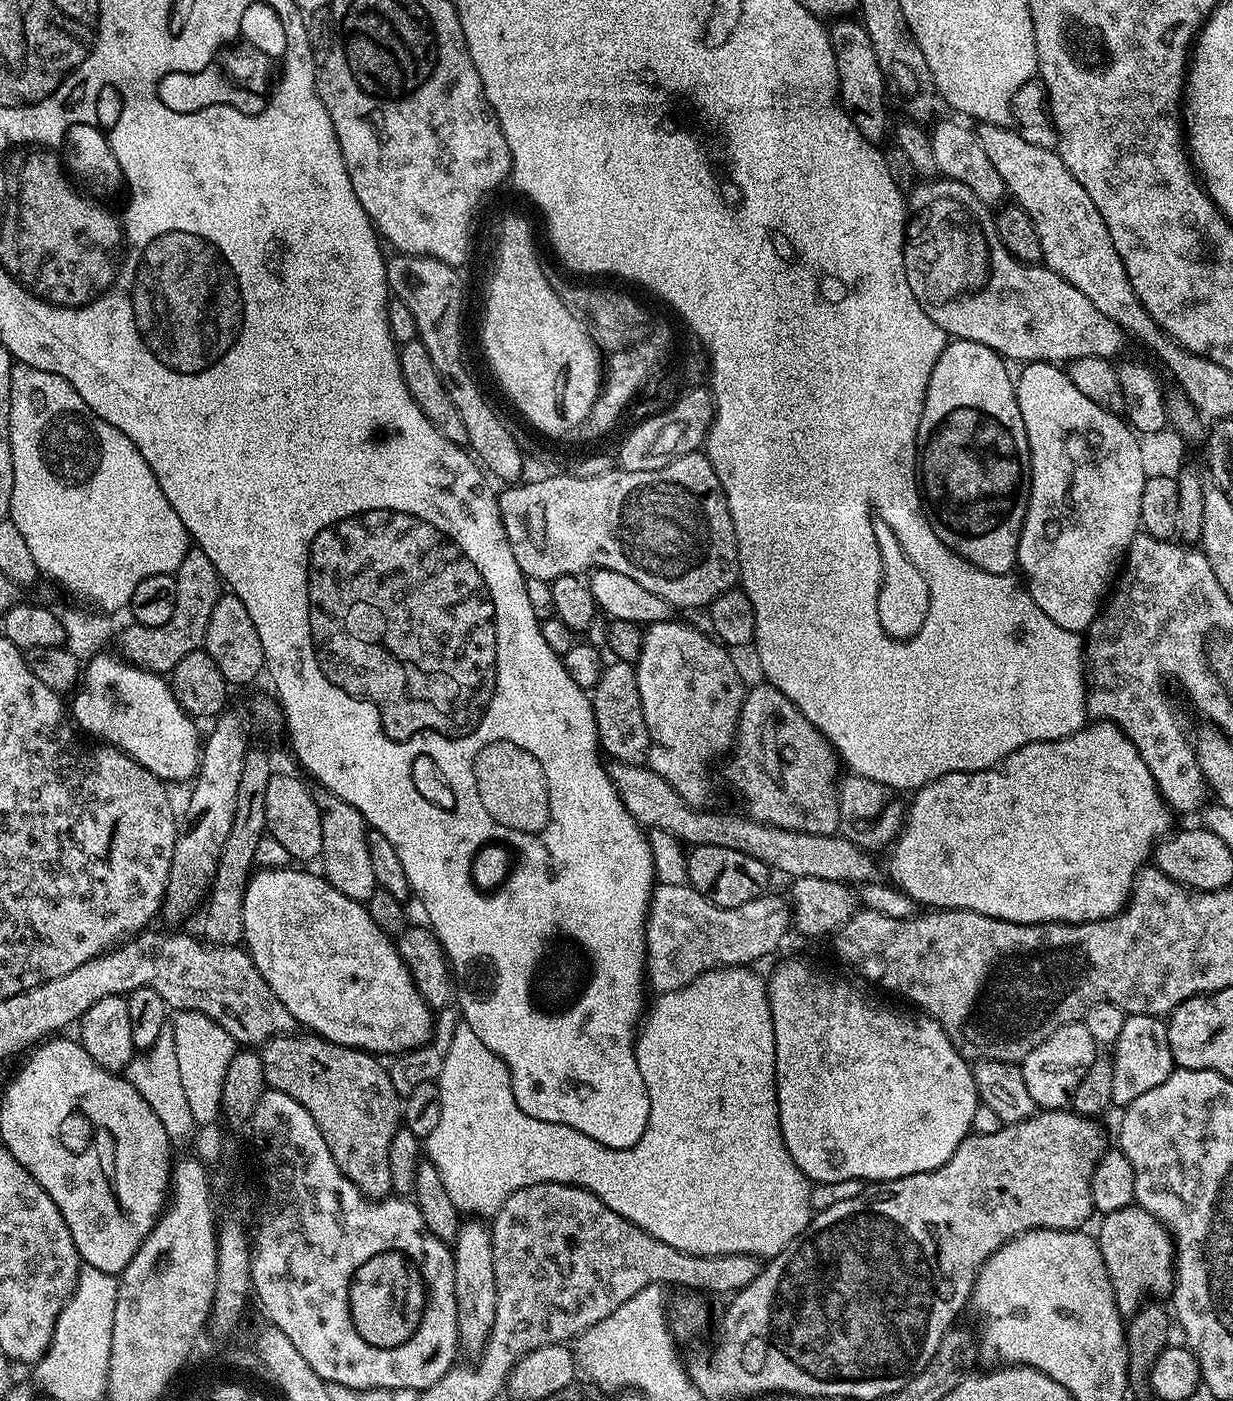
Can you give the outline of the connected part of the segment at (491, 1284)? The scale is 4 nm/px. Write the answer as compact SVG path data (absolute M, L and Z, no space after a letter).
M468 1220L461 1223L460 1230L452 1241L452 1261L454 1262L455 1316L459 1336L457 1345L463 1351L465 1349L472 1354L478 1354L484 1348L489 1332L493 1328L497 1305L492 1237L489 1227L483 1221Z

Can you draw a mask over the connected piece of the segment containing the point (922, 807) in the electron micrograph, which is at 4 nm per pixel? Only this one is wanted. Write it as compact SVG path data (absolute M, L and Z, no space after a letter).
M1108 720L1089 723L1064 740L1039 740L1022 746L1001 764L987 768L984 772L946 774L924 785L913 796L916 797L912 804L910 800L906 808L904 826L890 848L892 857L888 860L888 868L886 864L886 876L887 872L889 876L887 879L916 901L917 905L927 906L932 910L961 908L967 912L986 914L990 918L1019 924L1085 924L1117 916L1128 903L1128 898L1132 895L1132 883L1136 881L1140 869L1149 863L1158 841L1169 835L1174 828L1173 813L1160 796L1146 762L1142 762L1142 754L1138 754L1134 742L1126 738L1124 731Z

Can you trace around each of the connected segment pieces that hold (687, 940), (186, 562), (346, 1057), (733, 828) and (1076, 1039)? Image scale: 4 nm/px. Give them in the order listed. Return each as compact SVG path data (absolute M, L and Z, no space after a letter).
M685 882L683 884L661 884L657 883L655 887L652 889L652 899L648 901L648 921L644 923L644 941L646 942L646 950L648 951L646 957L646 980L650 985L651 991L653 988L653 993L659 994L661 992L673 992L674 990L682 990L682 986L690 986L690 982L694 982L694 978L698 978L703 972L708 972L712 968L735 968L737 966L752 966L755 965L755 960L760 960L763 956L768 956L772 951L775 950L776 947L779 946L780 943L784 940L784 935L787 934L788 928L790 932L790 925L793 923L792 913L790 911L789 905L786 903L785 897L784 900L780 896L772 896L773 894L765 894L759 896L757 900L751 900L750 902L746 902L742 906L738 906L737 908L723 908L722 906L718 906L714 902L710 902L699 892L697 888L693 888L691 884Z
M189 547L175 575L182 578L182 582L176 585L176 605L174 614L170 614L170 622L153 628L134 623L118 637L119 655L139 668L145 668L147 672L170 674L174 666L186 658L186 654L203 649L210 614L214 614L214 606L222 595L220 575L214 570L210 558L206 558L206 554L198 547Z
M315 1034L300 1035L275 1036L259 1049L265 1085L282 1090L282 1094L290 1094L294 1102L302 1102L302 1106L310 1110L310 1118L318 1122L318 1130L322 1130L322 1138L341 1174L368 1199L385 1199L392 1192L390 1142L402 1124L402 1100L388 1077L388 1068L380 1065L373 1053L362 1052L359 1048L343 1048L341 1044L332 1044Z
M643 764L607 765L608 776L618 790L626 810L645 829L657 828L674 834L685 845L726 846L730 850L738 850L738 854L746 854L750 858L758 858L769 869L785 872L788 878L805 876L806 878L826 878L830 882L859 886L877 883L882 868L871 860L865 849L859 848L842 835L819 836L818 834L802 834L790 830L776 828L772 824L762 824L751 817L739 814L731 816L728 812L708 812L690 808L685 800L663 780L657 772Z
M1082 1022L1062 1026L1054 1030L1054 1034L1046 1038L1046 1042L1034 1046L1034 1050L1026 1054L1020 1069L1022 1078L1026 1078L1026 1090L1030 1090L1030 1098L1034 1098L1037 1109L1063 1109L1071 1101L1076 1087L1087 1075L1097 1057L1097 1042L1094 1038L1090 1038L1090 1030L1086 1030Z

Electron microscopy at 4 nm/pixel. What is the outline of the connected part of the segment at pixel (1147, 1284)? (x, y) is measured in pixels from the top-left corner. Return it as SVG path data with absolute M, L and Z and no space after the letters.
M1139 1206L1114 1210L1101 1220L1098 1243L1121 1317L1135 1314L1149 1298L1167 1297L1176 1282L1176 1242L1167 1226Z

